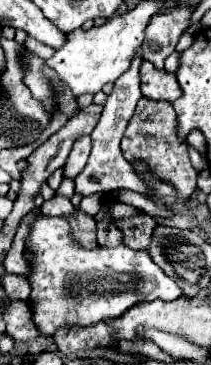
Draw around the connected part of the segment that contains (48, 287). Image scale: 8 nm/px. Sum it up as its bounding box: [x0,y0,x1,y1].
[25,214,181,336]

